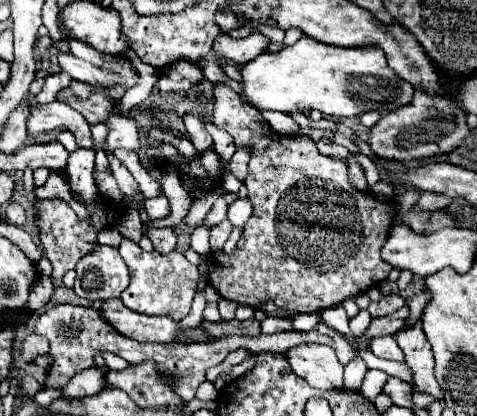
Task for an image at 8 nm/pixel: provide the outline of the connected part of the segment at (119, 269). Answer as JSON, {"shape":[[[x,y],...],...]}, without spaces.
{"shape":[[[97,244],[95,250],[77,262],[75,294],[87,300],[107,300],[119,296],[129,284],[129,270],[113,246]]]}

